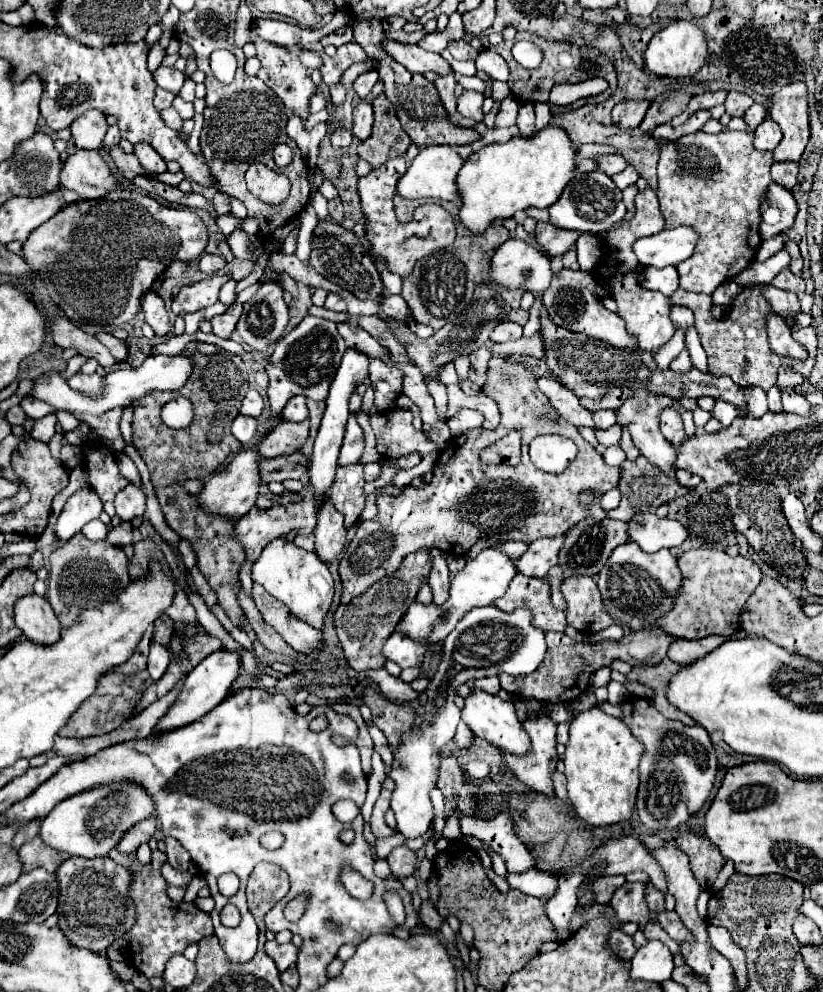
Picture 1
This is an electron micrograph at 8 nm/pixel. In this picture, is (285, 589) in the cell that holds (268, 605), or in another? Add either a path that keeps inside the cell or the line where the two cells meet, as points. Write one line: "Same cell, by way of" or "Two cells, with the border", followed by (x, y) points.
Two cells, with the border (254, 583), (261, 584), (261, 587), (264, 587), (268, 594), (286, 604), (294, 616), (321, 631)

